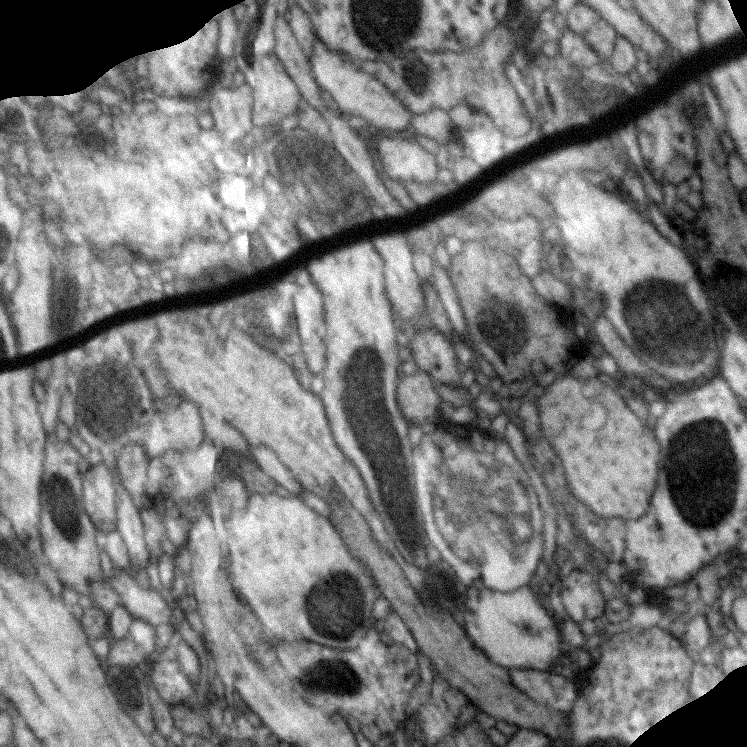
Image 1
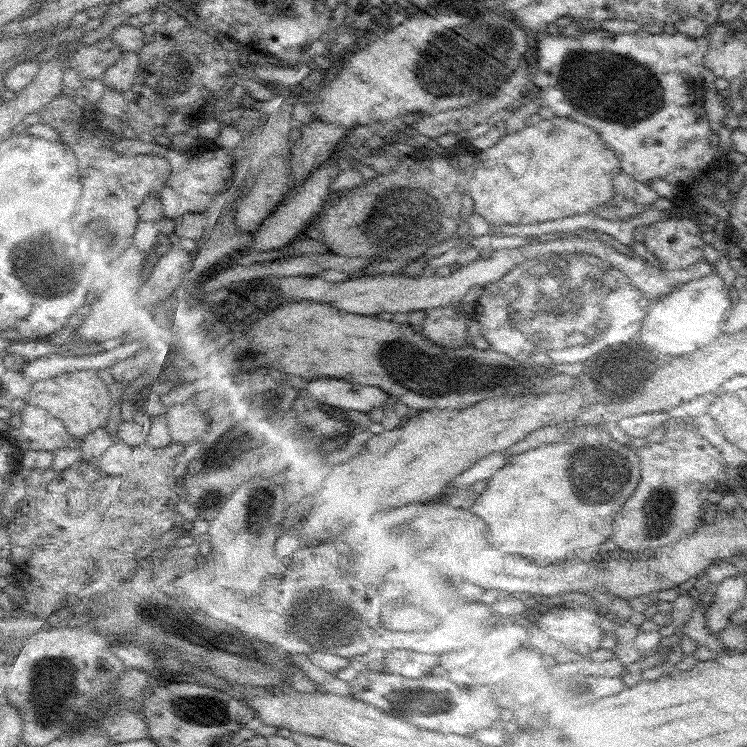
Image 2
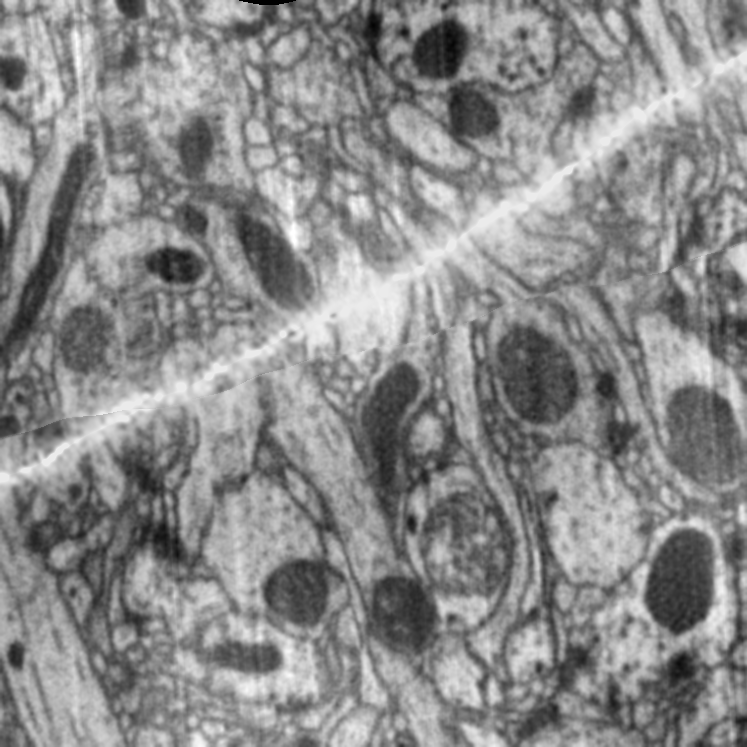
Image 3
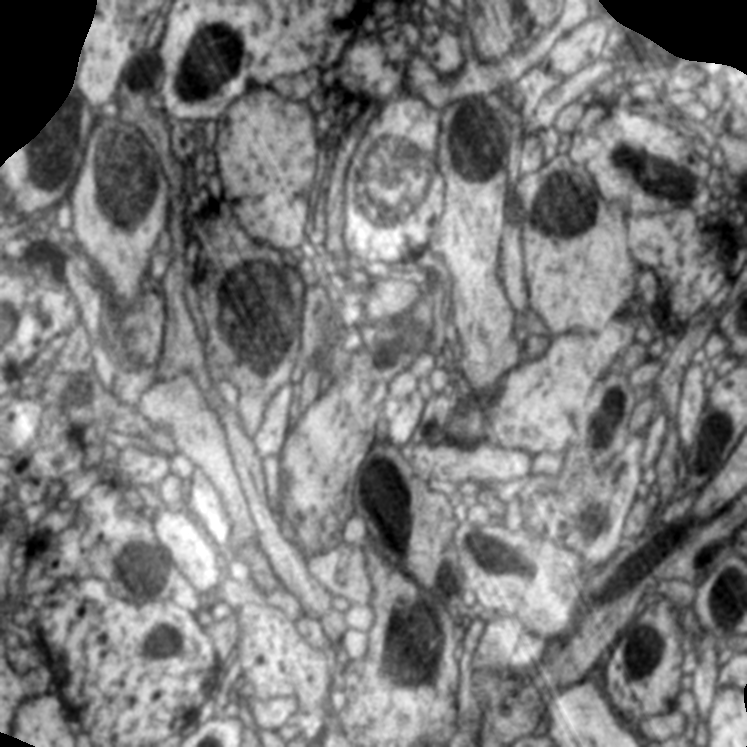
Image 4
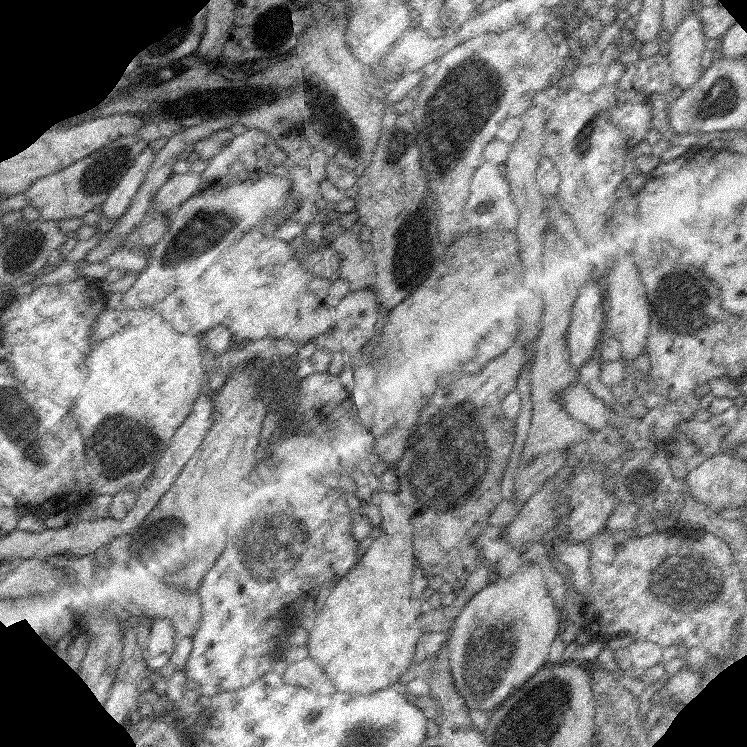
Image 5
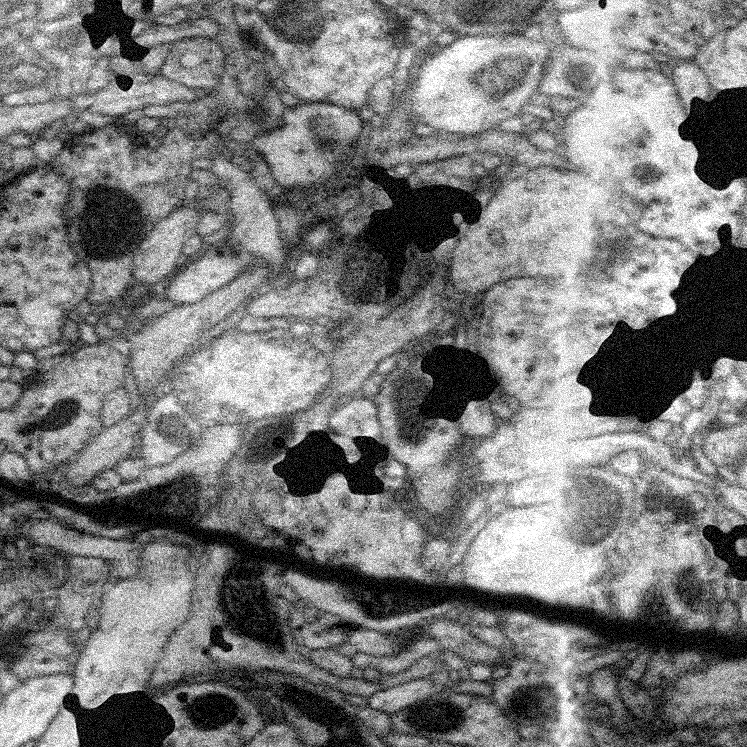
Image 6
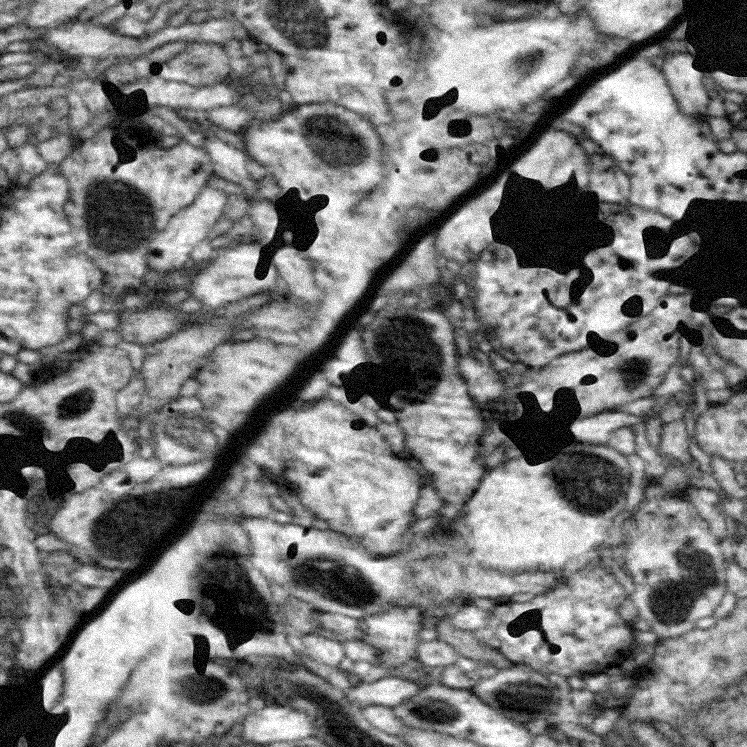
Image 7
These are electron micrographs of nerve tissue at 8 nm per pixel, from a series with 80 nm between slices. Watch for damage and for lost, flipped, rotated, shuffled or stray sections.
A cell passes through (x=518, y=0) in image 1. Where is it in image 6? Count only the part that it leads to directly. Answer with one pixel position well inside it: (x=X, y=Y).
(x=119, y=189)

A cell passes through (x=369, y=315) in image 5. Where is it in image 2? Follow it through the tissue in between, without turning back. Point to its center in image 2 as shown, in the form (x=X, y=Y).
(x=338, y=393)

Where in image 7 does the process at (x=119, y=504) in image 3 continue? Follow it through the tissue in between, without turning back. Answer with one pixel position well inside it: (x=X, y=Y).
(x=389, y=692)

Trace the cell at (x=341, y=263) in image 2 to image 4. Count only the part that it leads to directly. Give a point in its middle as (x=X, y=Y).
(x=270, y=439)

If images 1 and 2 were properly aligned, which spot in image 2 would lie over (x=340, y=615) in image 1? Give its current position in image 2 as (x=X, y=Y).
(x=609, y=473)

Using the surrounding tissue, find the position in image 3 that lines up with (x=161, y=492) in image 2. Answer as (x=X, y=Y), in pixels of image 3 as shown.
(x=200, y=167)

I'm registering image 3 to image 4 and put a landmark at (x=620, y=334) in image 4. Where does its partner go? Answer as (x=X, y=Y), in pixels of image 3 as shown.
(x=193, y=496)

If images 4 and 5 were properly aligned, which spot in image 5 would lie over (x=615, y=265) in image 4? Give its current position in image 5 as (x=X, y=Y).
(x=107, y=370)

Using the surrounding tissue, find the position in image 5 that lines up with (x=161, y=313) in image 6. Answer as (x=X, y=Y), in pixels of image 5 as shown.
(x=588, y=273)

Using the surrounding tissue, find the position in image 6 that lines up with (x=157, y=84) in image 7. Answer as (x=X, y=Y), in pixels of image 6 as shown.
(x=152, y=82)

